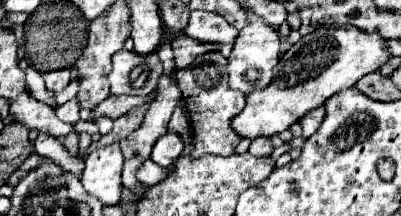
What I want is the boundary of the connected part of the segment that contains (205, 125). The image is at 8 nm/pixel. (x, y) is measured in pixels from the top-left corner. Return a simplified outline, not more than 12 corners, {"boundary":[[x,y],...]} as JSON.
{"boundary":[[200,55],[176,73],[192,153],[234,155],[230,121],[246,95],[230,89],[226,57]]}

